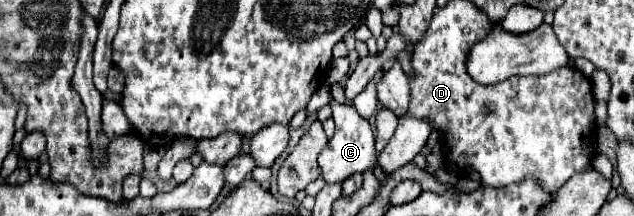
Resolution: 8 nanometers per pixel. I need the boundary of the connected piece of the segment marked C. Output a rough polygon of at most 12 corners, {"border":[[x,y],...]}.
{"border":[[334,99],[336,133],[318,155],[326,183],[374,167],[374,131]]}

